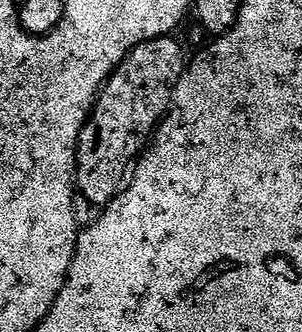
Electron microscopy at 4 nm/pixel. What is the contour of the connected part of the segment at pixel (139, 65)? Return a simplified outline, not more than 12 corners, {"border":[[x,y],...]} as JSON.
{"border":[[159,37],[116,68],[80,133],[76,191],[105,209],[187,66]]}

